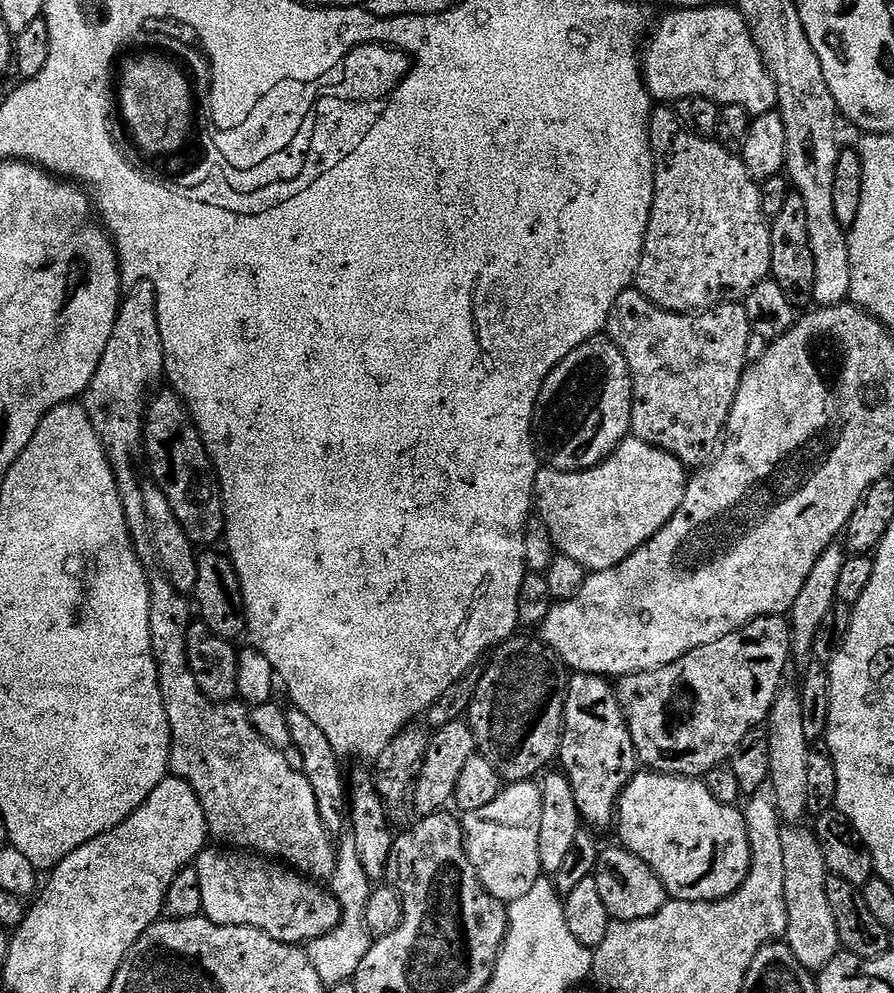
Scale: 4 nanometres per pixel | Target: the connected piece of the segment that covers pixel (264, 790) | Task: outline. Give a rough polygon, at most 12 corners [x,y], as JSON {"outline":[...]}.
{"outline":[[188,638],[152,640],[170,772],[211,839],[331,881],[314,790]]}

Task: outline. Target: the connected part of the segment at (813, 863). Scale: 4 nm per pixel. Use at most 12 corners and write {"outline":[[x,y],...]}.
{"outline":[[783,831],[786,943],[819,974],[842,948],[822,846]]}

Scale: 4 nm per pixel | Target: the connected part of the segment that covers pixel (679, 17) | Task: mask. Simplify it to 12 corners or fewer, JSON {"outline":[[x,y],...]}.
{"outline":[[682,8],[642,56],[653,101],[777,111],[739,8]]}

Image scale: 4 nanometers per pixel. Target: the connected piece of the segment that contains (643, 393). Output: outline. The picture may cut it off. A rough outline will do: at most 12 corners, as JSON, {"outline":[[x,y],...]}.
{"outline":[[629,290],[610,336],[632,371],[632,431],[711,465],[750,356],[670,362],[670,330]]}

